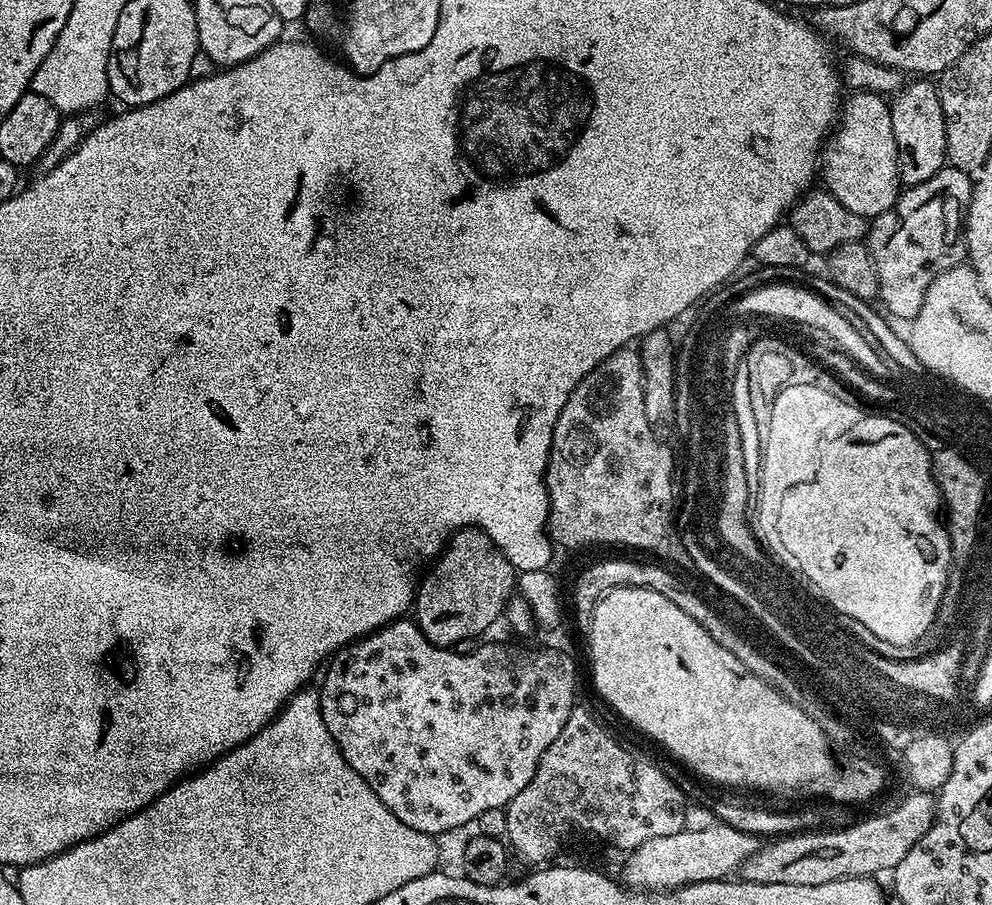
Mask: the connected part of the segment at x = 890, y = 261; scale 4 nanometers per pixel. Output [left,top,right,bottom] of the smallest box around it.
[866,166,973,322]

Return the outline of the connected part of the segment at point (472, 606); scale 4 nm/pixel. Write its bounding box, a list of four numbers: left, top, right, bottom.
[413,528,517,648]

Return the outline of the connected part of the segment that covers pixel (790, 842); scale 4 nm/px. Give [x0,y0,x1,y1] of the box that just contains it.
[739,791,937,886]

